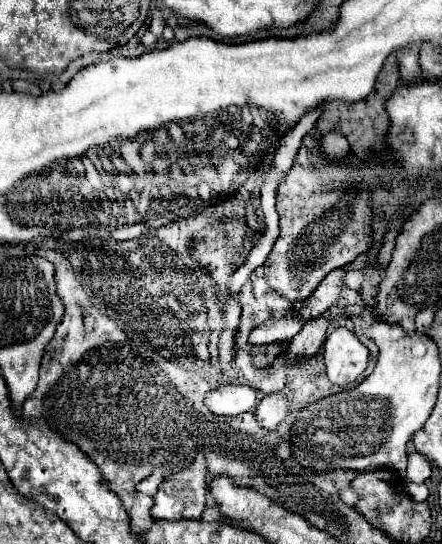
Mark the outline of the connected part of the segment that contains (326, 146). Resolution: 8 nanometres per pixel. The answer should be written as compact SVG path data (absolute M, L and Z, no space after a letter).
M325 135L321 149L329 159L345 159L345 155L349 155L349 143L345 143L341 135Z

